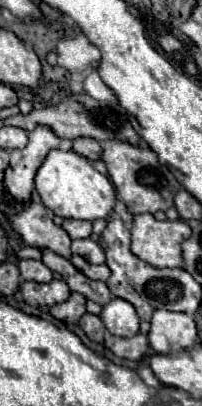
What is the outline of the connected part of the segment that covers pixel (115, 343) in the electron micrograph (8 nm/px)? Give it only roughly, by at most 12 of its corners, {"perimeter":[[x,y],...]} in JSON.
{"perimeter":[[107,332],[105,346],[119,358],[139,360],[147,352],[145,334],[119,338]]}

